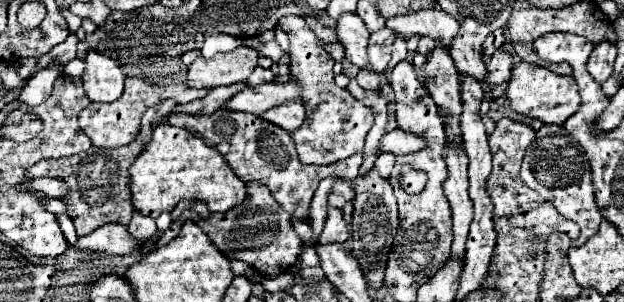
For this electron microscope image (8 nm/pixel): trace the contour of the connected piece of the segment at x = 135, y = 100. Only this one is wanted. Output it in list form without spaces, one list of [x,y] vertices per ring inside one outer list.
[[[126,78],[126,88],[124,94],[110,104],[96,104],[92,102],[88,108],[82,110],[82,114],[78,116],[80,128],[82,132],[92,140],[92,146],[96,148],[116,148],[116,146],[124,146],[134,142],[134,138],[138,138],[138,126],[140,126],[140,118],[142,114],[162,102],[174,98],[178,104],[186,104],[186,84],[178,84],[178,86],[156,86],[156,84],[148,84],[142,78]]]

